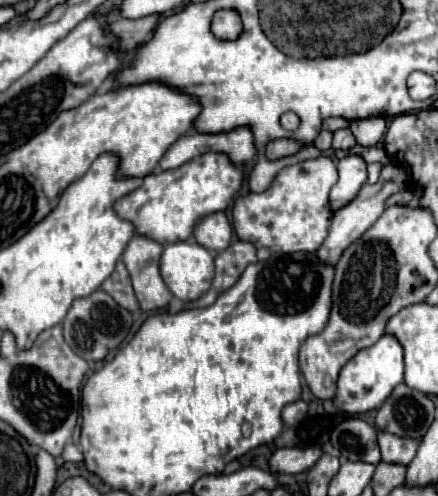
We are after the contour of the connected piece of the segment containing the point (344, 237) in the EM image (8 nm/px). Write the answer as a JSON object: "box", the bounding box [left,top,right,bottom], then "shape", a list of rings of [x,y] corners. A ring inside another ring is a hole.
{"box":[317,162,409,264],"shape":[[[395,162],[385,164],[383,170],[381,170],[379,180],[377,180],[375,184],[365,184],[365,186],[361,188],[359,196],[357,196],[351,204],[347,204],[347,208],[341,208],[341,210],[333,216],[331,228],[329,228],[329,236],[327,236],[327,240],[323,242],[323,246],[317,250],[319,260],[323,260],[325,264],[337,264],[337,260],[341,258],[341,254],[345,252],[345,248],[347,248],[349,244],[353,244],[355,240],[359,240],[359,236],[361,236],[365,230],[369,230],[369,228],[379,220],[379,216],[381,216],[383,210],[385,210],[385,202],[387,202],[393,194],[405,190],[407,186],[409,186],[407,168],[405,168],[403,164],[395,164]]]}

